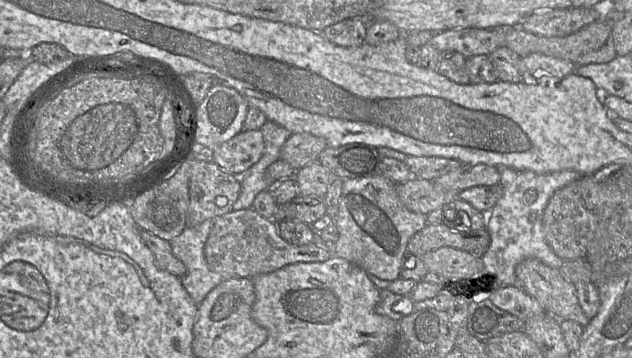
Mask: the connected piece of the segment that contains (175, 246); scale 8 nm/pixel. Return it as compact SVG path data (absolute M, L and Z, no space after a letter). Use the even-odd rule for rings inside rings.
M208 219L194 227L186 227L170 241L173 255L186 267L186 274L180 277L182 285L200 304L207 294L223 281L220 274L208 267L204 247L214 219Z

